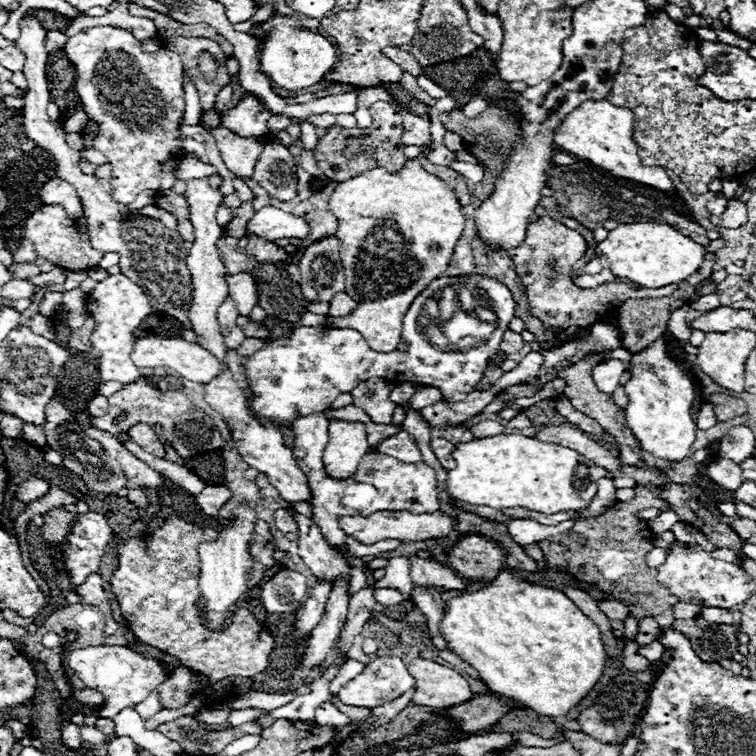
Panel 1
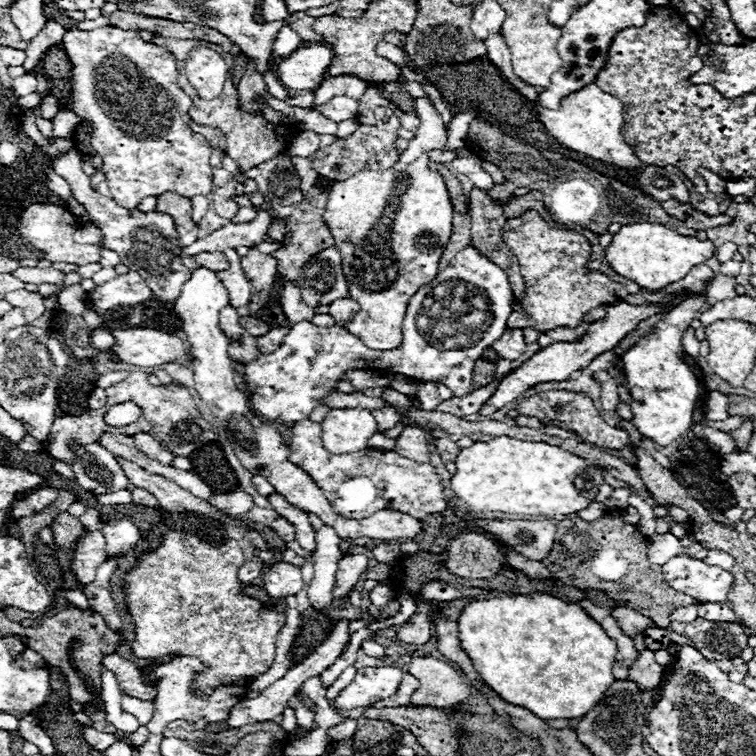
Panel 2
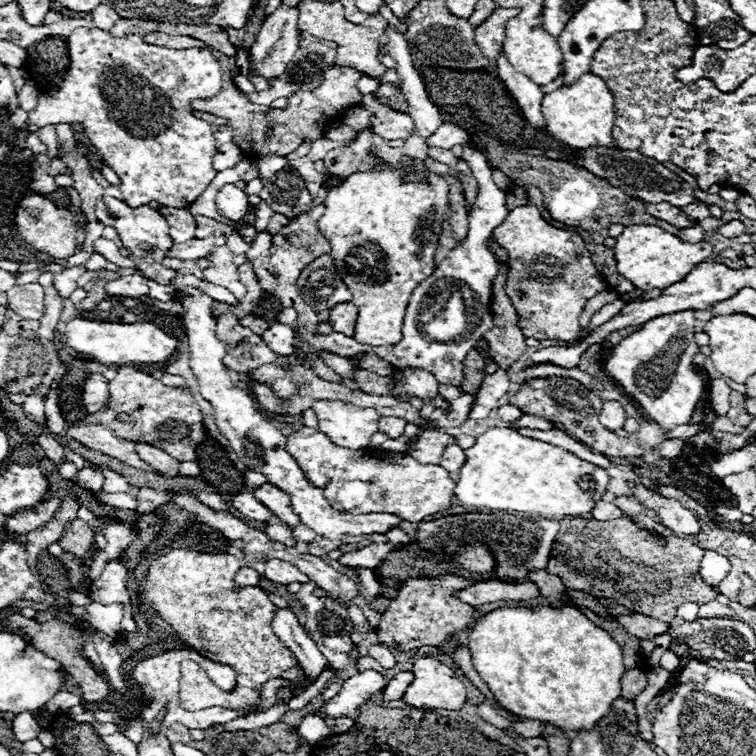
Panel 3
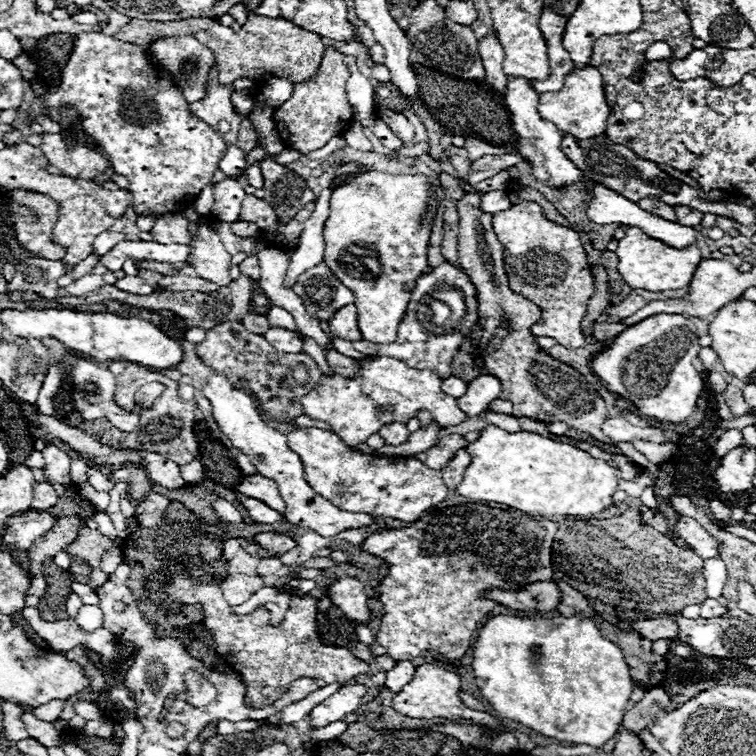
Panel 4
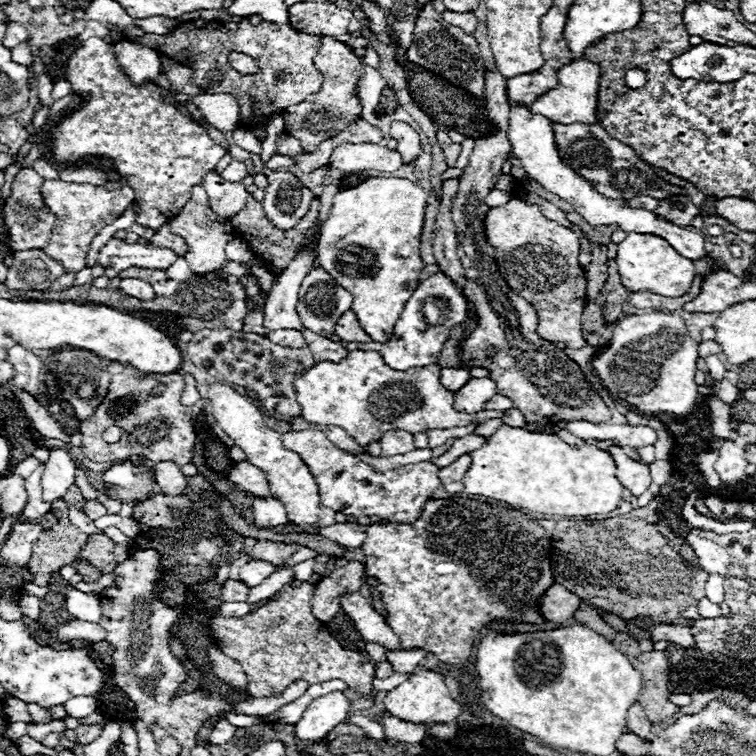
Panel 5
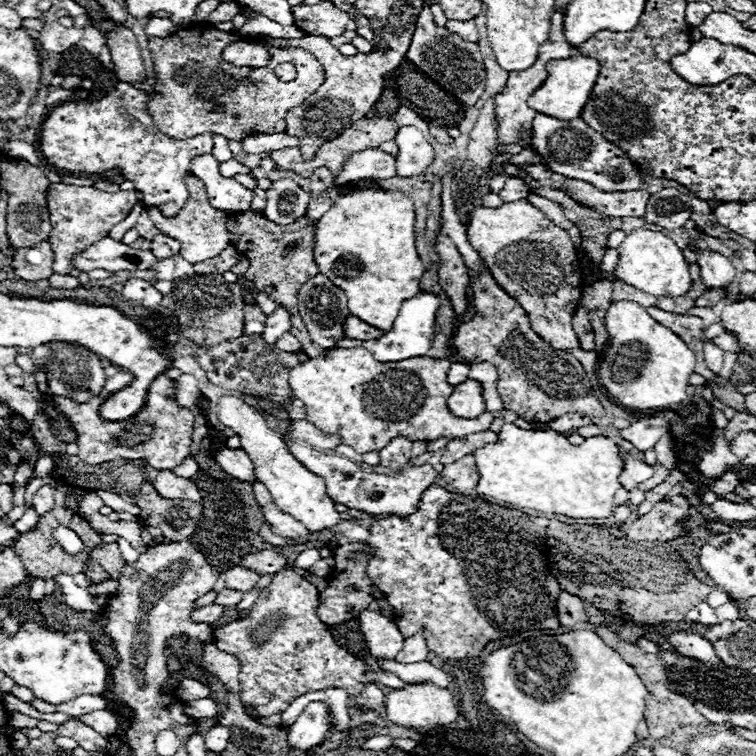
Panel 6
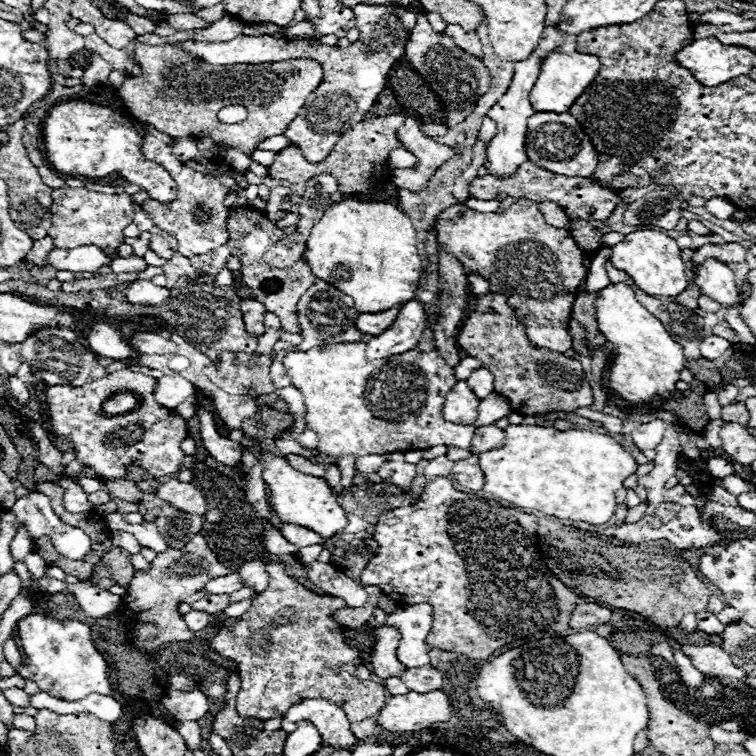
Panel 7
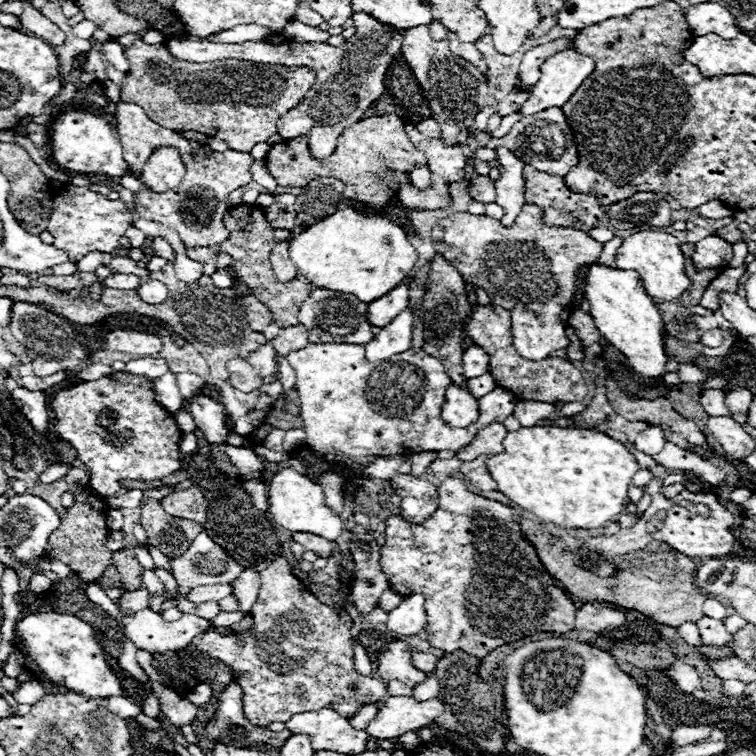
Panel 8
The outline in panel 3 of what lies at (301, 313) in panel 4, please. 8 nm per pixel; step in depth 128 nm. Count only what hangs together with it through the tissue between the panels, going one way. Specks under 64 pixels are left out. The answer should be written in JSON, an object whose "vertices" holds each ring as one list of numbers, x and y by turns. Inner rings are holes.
{"vertices":[[320,352,320,358,324,360,324,364,328,364,336,374,340,374,342,378,352,378,350,374,350,368,352,368,352,360,350,358,340,358,332,352]]}

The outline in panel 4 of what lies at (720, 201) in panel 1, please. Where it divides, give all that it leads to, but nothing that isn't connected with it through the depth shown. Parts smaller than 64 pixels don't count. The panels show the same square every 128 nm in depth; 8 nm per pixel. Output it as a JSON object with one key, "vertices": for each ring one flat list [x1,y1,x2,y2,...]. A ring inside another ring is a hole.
{"vertices":[[676,208,676,220,684,226,698,226,702,220,702,212,696,212,694,208]]}

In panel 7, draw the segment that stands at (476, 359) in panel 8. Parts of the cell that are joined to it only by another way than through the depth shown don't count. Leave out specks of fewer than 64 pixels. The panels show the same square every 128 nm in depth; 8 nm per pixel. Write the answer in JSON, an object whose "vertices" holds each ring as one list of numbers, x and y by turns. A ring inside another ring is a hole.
{"vertices":[[466,356,466,358,462,358,460,364,454,368,454,374,456,374,458,380,466,380,466,378,468,378,476,368,480,368,480,366,482,366,480,360,476,360,476,358,472,358,472,356]]}

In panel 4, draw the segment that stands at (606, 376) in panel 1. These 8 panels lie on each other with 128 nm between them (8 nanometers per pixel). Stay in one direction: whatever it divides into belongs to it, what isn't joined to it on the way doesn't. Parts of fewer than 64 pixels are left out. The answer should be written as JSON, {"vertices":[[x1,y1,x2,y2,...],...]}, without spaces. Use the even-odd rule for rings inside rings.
{"vertices":[[608,418,602,424,602,432,604,432,604,436,608,436,616,444,618,442,634,442,638,438,644,438,644,428,632,426,624,418]]}

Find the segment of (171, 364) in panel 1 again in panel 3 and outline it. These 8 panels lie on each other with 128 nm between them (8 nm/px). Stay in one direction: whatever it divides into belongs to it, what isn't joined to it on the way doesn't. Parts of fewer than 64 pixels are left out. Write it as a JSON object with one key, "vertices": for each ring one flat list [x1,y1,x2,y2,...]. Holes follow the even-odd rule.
{"vertices":[[74,318,66,322,64,336,70,348,84,354,86,358,100,362,100,364,160,364,172,358,178,350,178,340,162,332,158,326,150,322,134,322,134,324,120,324,120,322,96,322,96,320,82,320]]}

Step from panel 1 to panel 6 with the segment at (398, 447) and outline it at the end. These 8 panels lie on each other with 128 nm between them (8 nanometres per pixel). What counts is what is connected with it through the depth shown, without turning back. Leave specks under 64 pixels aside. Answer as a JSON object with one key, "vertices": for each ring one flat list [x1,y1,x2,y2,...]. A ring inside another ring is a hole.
{"vertices":[[484,430,484,432,476,432,472,436,466,436,464,440,450,440,446,444,446,452,442,456,442,462,448,464,452,460,460,460,460,456,466,456,466,454,474,454,474,450,486,446,486,444,492,444,498,440,498,434,492,432,492,430]]}

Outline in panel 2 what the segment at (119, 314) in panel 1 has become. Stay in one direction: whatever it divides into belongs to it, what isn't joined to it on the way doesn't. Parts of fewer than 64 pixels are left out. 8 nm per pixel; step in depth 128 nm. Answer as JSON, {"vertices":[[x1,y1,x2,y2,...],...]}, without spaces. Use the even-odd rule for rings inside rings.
{"vertices":[[138,272,116,276,88,292,88,302,94,306,104,322,114,320,112,312,116,312,118,308,142,304,150,298,152,290,146,286,146,280],[102,324,100,328,96,328,94,330,94,338,92,338,92,344,98,348,98,350,106,350,106,348,110,348,112,344,114,344,114,340,112,340,112,334,108,334,108,324]]}

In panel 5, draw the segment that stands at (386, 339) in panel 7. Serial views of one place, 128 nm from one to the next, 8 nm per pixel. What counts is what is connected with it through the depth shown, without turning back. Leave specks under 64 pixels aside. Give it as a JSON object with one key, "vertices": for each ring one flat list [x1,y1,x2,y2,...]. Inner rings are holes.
{"vertices":[[442,272,430,276,428,280,420,282,416,292,410,296,408,304,404,304,404,312,400,312,400,320,396,320,396,328,392,340,386,344,348,344,348,350,376,350,380,352,382,360,394,370,406,370,412,366,428,366,438,364,438,356,442,344,448,340,450,328,454,324,462,324,466,320,466,298,458,292,456,284,446,278]]}

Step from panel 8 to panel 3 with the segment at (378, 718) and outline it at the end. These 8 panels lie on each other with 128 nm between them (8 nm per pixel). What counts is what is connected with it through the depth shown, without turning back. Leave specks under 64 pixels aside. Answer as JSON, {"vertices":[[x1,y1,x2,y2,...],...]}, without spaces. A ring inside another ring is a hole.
{"vertices":[[418,658,412,668,414,682,402,696,402,702,414,708,460,710,466,704,466,688,454,670,436,658],[524,720,524,722,512,722,512,732,522,736,522,738,536,738,540,736,540,730,544,728,546,724,544,722,530,722,530,720]]}

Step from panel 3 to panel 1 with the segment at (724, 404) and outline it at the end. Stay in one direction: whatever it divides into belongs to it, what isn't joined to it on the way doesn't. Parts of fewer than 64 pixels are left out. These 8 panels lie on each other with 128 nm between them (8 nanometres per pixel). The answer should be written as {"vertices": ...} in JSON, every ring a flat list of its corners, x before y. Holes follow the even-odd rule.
{"vertices":[[704,404,704,406,700,408,700,412,698,412,696,426,698,426,700,430,708,430,708,428,712,428,716,422,718,422,718,420,716,420,716,414,714,414,714,406,712,406,712,404]]}

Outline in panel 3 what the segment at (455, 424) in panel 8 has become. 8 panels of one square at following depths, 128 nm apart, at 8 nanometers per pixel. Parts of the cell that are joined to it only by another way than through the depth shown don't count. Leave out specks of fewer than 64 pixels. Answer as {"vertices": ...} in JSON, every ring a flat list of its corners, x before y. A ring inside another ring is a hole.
{"vertices":[[504,370,488,374,482,380,480,390,476,392,476,398,474,398,474,404,470,408,468,418,482,420,482,418,488,416,488,412,492,408,498,408,498,404,504,398,504,394,508,394,508,382,510,382,510,378,508,378,508,374]]}

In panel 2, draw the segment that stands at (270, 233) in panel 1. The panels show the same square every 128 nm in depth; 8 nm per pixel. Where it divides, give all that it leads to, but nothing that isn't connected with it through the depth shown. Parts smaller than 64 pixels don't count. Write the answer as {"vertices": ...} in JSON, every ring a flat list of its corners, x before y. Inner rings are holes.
{"vertices":[[258,210,258,216,254,222,222,226,204,238,198,238,196,244,180,248,180,252,186,256,196,256,200,252,226,250,226,248,238,248,238,246,254,246,264,240,268,224,270,224,270,214,264,210]]}

